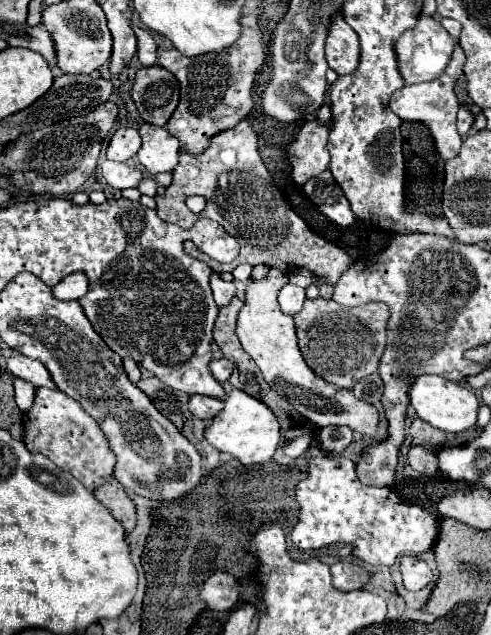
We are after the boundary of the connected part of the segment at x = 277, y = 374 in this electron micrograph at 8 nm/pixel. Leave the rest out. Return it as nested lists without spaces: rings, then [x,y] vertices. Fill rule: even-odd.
[[[271,269],[265,279],[249,283],[247,295],[245,295],[245,307],[241,309],[237,319],[237,335],[243,349],[255,359],[265,381],[281,397],[285,397],[305,419],[309,419],[311,423],[319,427],[347,425],[353,431],[361,433],[363,437],[373,439],[379,429],[379,411],[373,405],[357,399],[353,391],[339,389],[333,383],[327,383],[321,377],[313,375],[313,371],[301,359],[293,317],[281,313],[277,303],[277,291],[285,283],[287,283],[287,275],[277,269]]]

